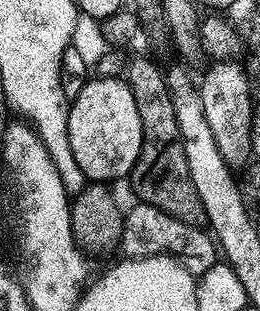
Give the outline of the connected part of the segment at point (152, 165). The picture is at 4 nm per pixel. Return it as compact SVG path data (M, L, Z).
M137 57L127 65L127 80L135 95L135 107L139 107L139 119L143 123L141 154L137 166L129 173L127 184L133 188L138 202L159 207L175 219L198 227L206 224L205 208L191 183L191 171L187 171L187 155L183 151L183 139L179 135L179 123L175 119L174 96L165 83L165 77L153 61Z

